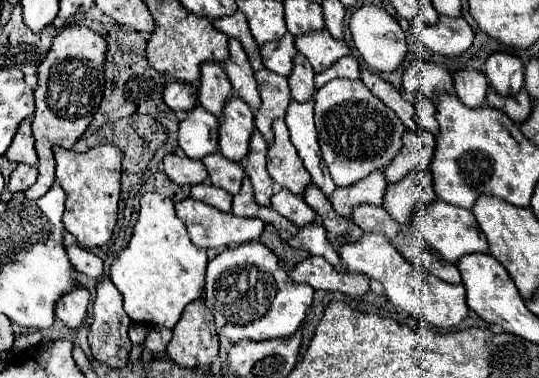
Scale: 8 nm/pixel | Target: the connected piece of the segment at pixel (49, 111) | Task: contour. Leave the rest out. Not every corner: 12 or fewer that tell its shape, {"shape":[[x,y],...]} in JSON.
{"shape":[[66,27],[38,67],[38,181],[72,147],[104,91],[104,37]]}

